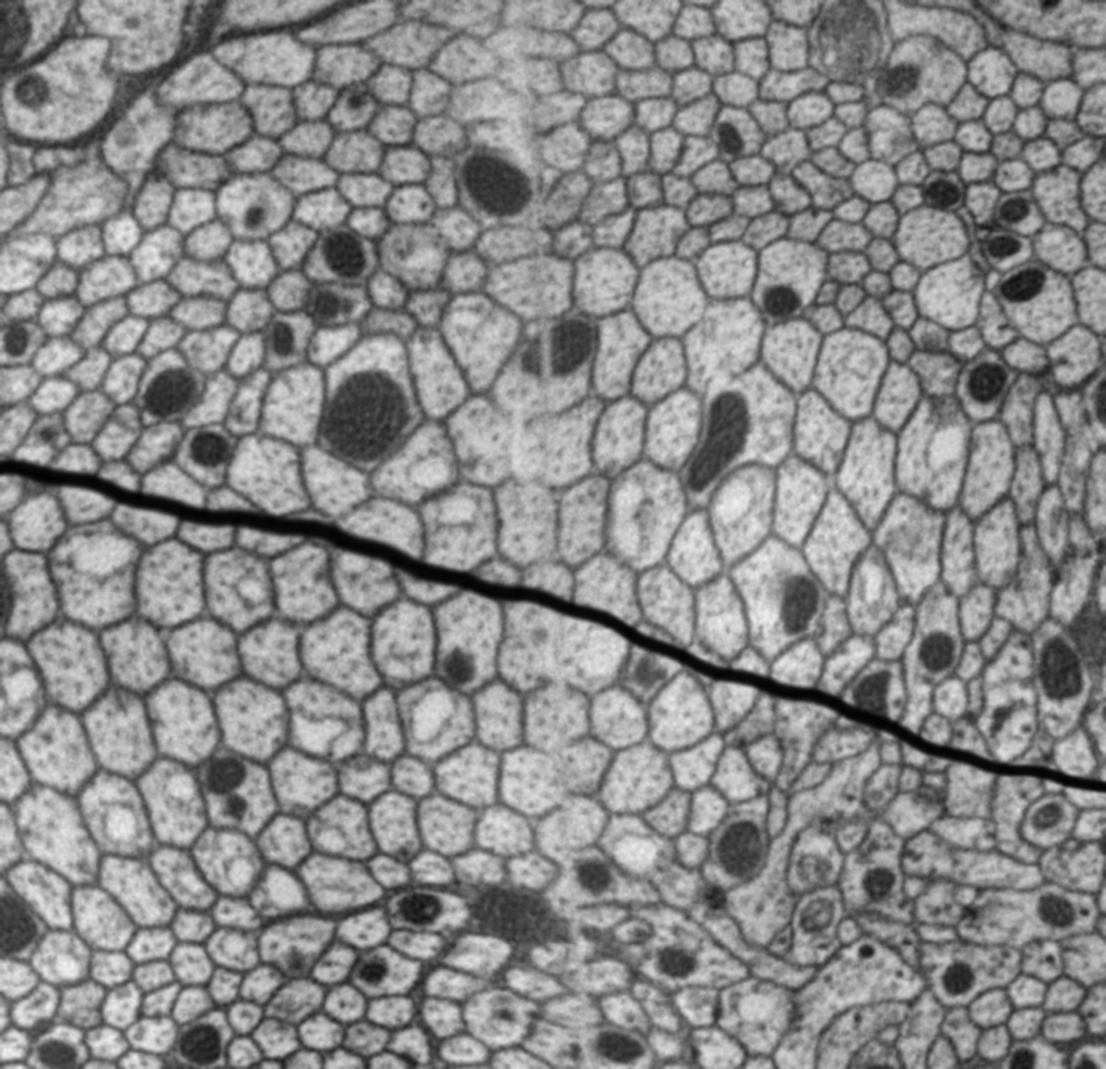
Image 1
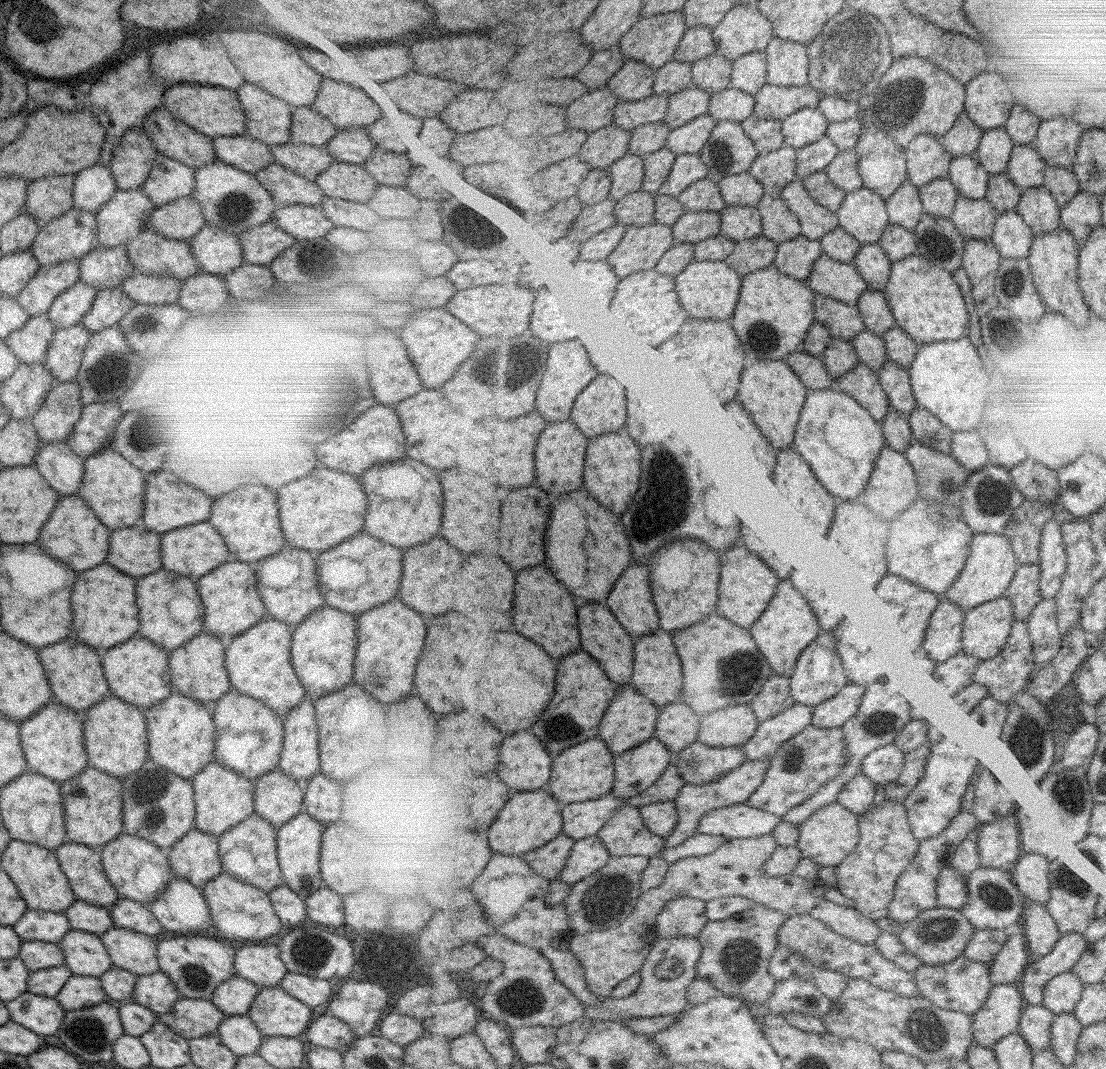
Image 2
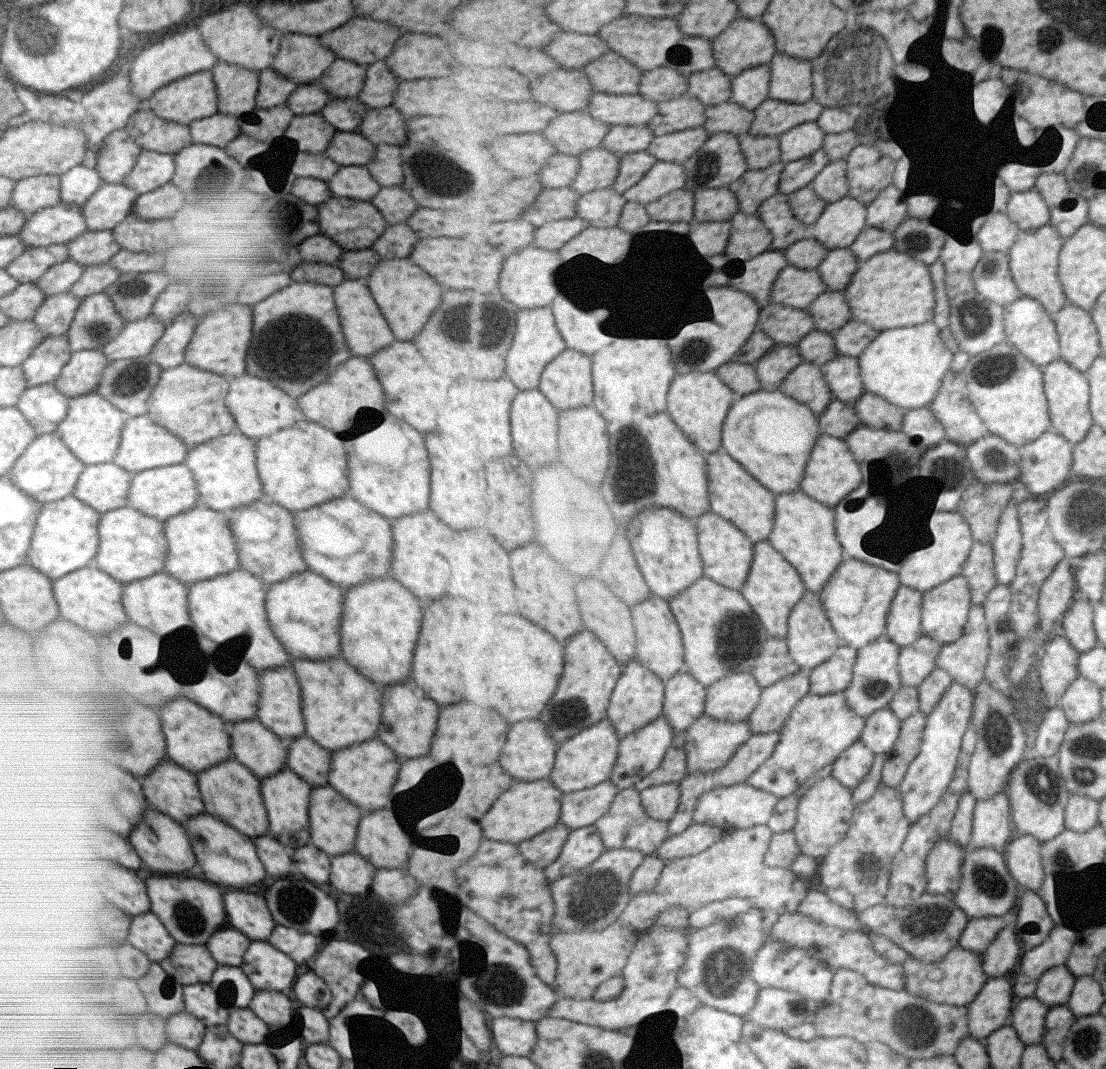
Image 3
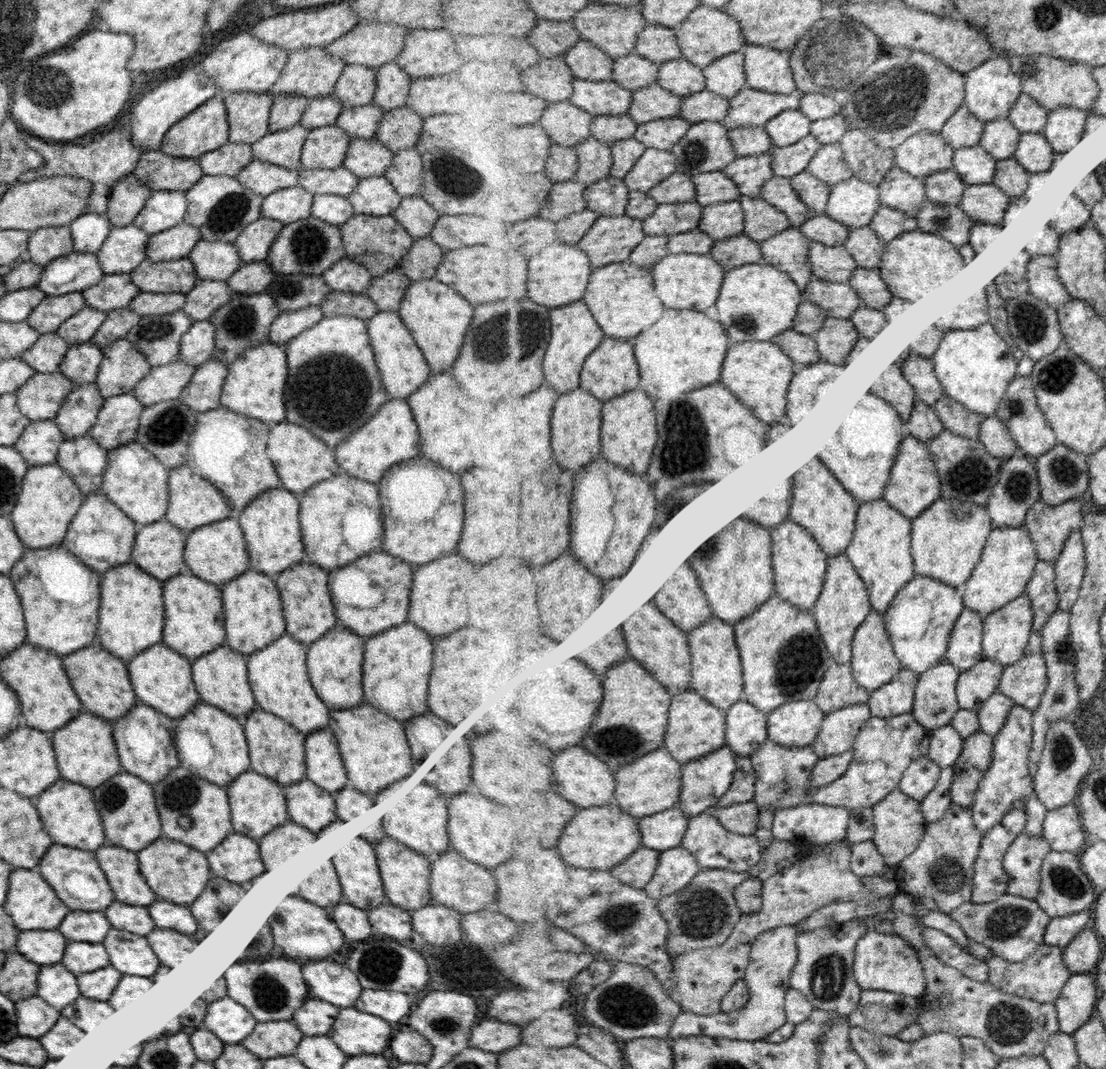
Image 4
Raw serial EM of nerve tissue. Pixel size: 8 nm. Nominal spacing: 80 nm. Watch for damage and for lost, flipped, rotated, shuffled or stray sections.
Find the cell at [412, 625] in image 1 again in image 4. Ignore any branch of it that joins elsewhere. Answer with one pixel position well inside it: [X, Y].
[334, 663]

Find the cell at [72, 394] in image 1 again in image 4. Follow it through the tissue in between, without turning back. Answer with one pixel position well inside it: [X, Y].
[8, 375]

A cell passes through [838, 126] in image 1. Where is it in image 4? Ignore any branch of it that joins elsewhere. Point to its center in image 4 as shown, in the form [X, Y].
[791, 160]

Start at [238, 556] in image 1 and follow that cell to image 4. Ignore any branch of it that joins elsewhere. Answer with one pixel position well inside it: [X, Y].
[194, 617]

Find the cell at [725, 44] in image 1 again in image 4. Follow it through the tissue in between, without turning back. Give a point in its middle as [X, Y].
[681, 77]

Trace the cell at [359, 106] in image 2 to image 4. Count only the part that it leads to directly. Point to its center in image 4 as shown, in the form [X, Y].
[309, 72]

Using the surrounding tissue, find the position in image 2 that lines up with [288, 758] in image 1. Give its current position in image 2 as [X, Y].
[215, 771]

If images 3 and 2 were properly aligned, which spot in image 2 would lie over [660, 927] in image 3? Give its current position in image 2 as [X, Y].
[671, 924]

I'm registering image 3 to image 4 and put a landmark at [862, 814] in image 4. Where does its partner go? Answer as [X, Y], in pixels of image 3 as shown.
[786, 799]

